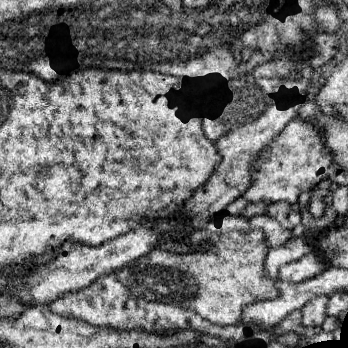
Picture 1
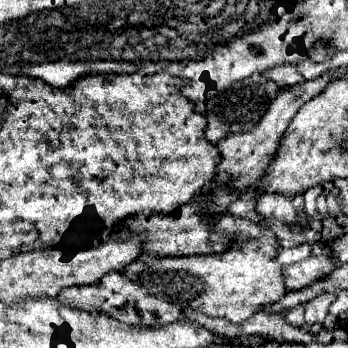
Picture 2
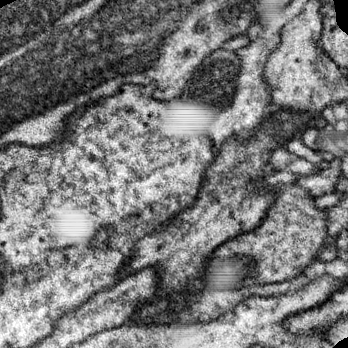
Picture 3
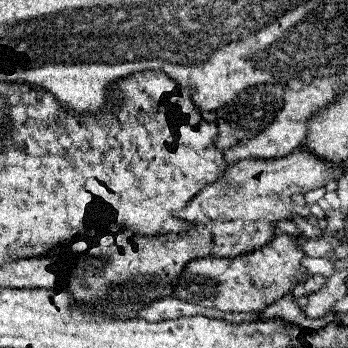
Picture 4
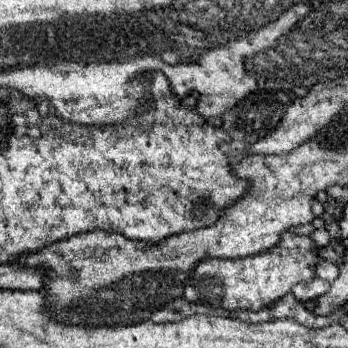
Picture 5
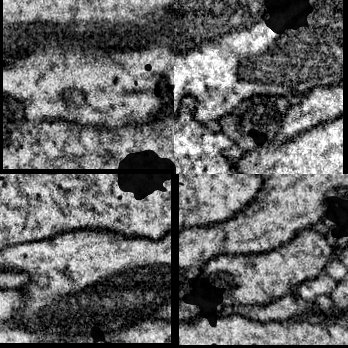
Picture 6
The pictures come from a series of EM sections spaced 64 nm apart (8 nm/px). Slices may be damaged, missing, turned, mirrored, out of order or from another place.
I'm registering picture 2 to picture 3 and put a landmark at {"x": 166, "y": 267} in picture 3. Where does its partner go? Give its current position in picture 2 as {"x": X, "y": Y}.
{"x": 129, "y": 256}

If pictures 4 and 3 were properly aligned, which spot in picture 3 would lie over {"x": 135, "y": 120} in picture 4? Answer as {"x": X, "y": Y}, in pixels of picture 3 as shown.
{"x": 116, "y": 140}

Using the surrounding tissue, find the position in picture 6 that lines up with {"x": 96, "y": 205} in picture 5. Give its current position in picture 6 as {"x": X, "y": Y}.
{"x": 92, "y": 200}

